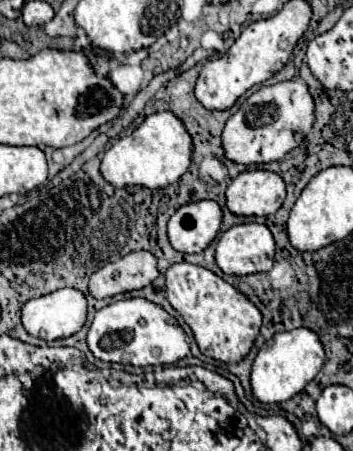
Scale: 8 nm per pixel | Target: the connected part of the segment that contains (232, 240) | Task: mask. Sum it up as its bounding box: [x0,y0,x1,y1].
[216,222,274,276]

